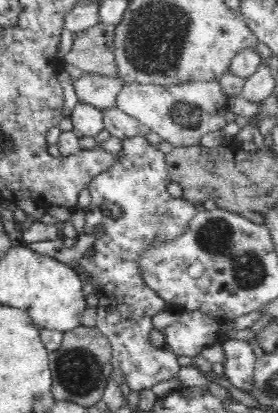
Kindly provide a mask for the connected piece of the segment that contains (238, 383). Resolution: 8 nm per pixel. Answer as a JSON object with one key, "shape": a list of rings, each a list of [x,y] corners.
{"shape":[[[225,339],[222,342],[226,361],[224,363],[227,378],[239,390],[243,390],[252,396],[252,384],[254,383],[253,347],[246,340]]]}

